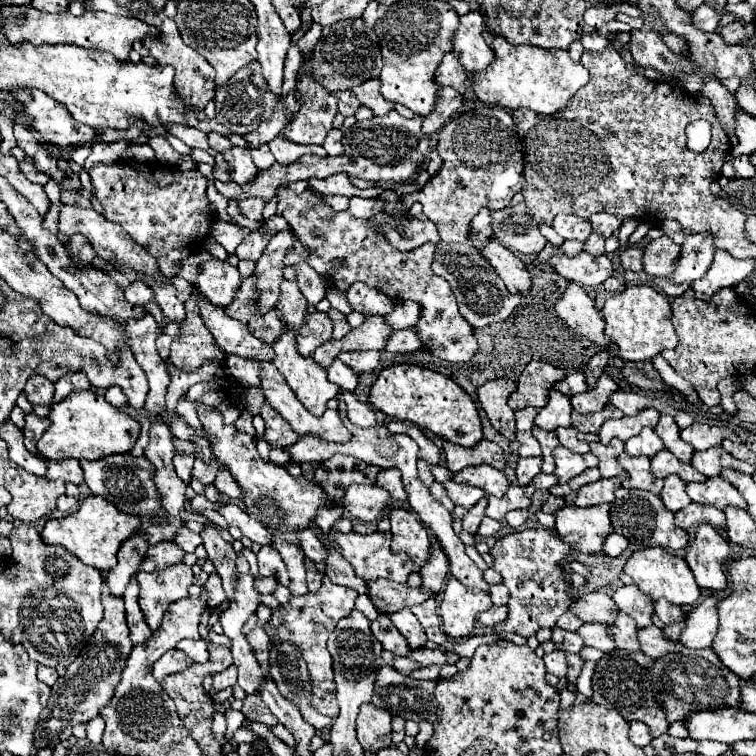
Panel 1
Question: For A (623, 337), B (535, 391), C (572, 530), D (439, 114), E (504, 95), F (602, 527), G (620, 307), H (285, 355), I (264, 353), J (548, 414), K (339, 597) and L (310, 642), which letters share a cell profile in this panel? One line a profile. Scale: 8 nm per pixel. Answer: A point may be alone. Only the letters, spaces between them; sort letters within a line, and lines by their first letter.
A G
B
C F
D
E
H
I
J
K L

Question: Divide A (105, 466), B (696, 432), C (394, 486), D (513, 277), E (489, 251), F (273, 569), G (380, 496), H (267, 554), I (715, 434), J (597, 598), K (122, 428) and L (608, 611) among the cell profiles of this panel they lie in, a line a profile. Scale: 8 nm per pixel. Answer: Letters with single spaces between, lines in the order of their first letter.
A
B I
C
D E
F H
G
J L
K

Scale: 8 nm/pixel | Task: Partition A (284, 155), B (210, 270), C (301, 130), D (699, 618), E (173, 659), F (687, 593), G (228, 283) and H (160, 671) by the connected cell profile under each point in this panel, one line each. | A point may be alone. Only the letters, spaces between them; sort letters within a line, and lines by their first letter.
A
B G
C
D
E H
F

